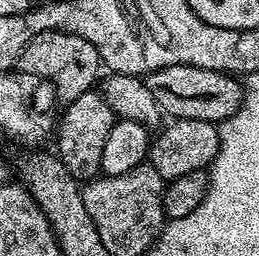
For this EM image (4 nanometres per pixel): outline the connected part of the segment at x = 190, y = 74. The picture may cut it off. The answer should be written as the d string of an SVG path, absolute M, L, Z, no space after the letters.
M173 65L157 69L144 77L152 99L170 119L204 119L221 123L238 110L242 102L242 85L237 76L191 65Z

